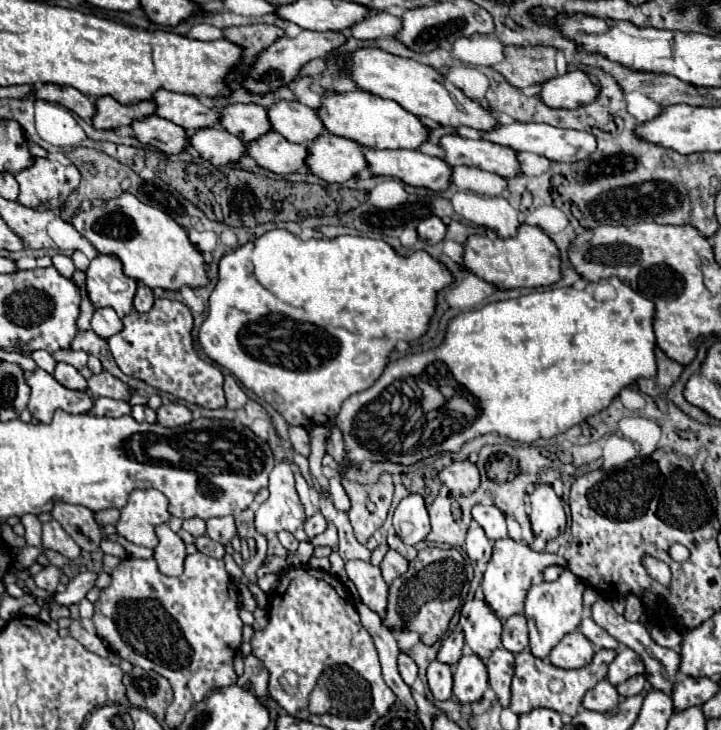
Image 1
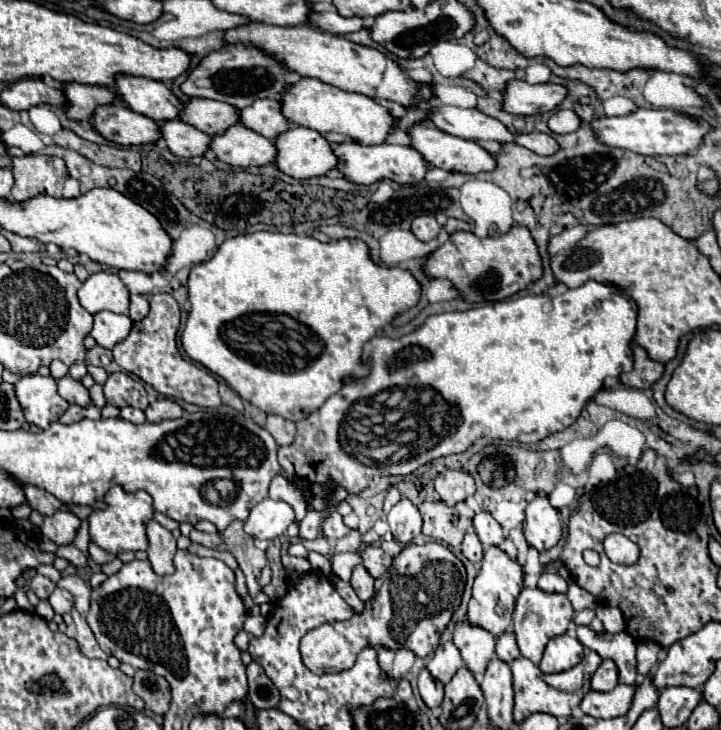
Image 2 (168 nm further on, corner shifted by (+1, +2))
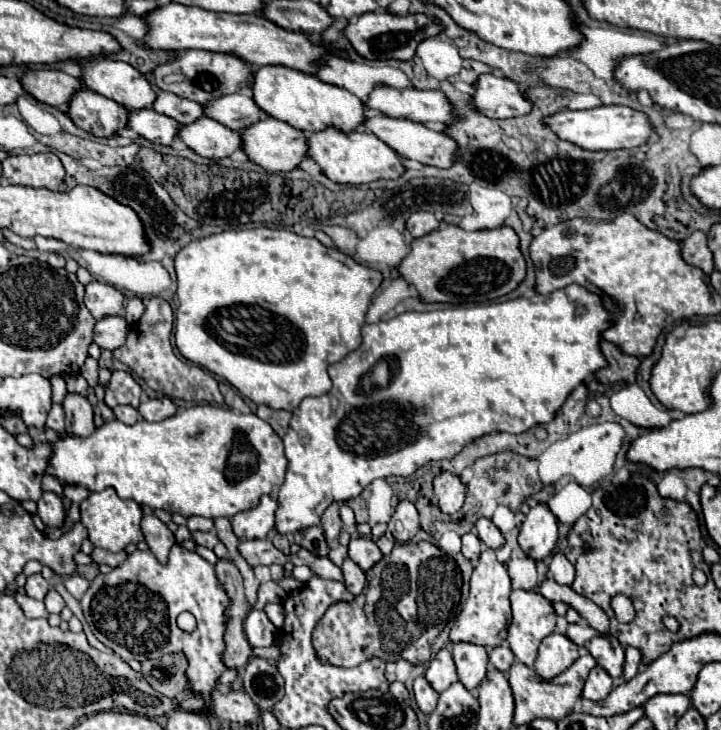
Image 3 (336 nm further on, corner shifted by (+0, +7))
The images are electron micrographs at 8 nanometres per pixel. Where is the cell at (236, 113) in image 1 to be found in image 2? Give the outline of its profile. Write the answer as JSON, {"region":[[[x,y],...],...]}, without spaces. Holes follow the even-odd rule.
{"region":[[[193,98],[183,104],[179,120],[213,136],[213,134],[223,134],[233,124],[239,124],[239,110],[227,102]]]}

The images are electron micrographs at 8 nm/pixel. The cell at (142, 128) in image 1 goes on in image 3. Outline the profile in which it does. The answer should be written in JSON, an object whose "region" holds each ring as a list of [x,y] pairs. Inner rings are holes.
{"region":[[[82,89],[72,97],[68,115],[94,137],[114,137],[120,129],[128,127],[130,111],[124,105],[116,105],[116,101],[108,101],[108,97],[100,97],[92,89]]]}

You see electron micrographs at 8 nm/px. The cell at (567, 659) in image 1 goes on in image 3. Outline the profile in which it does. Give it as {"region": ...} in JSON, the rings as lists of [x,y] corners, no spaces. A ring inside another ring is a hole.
{"region":[[[550,633],[540,645],[534,667],[536,667],[536,673],[548,681],[548,677],[556,677],[564,669],[568,669],[568,665],[572,665],[576,657],[580,657],[580,653],[574,641],[570,641],[562,633]]]}

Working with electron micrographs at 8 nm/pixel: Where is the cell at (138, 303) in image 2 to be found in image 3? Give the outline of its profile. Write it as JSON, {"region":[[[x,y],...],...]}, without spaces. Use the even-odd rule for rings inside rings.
{"region":[[[130,297],[130,299],[126,301],[126,309],[124,309],[126,321],[132,325],[132,323],[136,323],[136,321],[142,317],[142,313],[144,313],[144,303],[142,303],[142,299],[140,299],[140,297]]]}

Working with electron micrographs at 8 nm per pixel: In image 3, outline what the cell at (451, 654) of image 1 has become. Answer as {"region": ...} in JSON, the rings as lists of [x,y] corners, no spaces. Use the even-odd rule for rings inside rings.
{"region":[[[442,647],[436,653],[436,657],[428,663],[426,679],[438,693],[448,689],[448,685],[452,685],[454,681],[458,681],[458,671],[456,671],[454,659],[452,659],[452,653],[446,647]]]}

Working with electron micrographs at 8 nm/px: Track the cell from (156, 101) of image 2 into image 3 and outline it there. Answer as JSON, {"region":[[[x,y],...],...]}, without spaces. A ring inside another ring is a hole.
{"region":[[[100,59],[92,67],[84,67],[82,83],[132,111],[150,109],[156,101],[156,89],[148,77],[124,61]]]}

